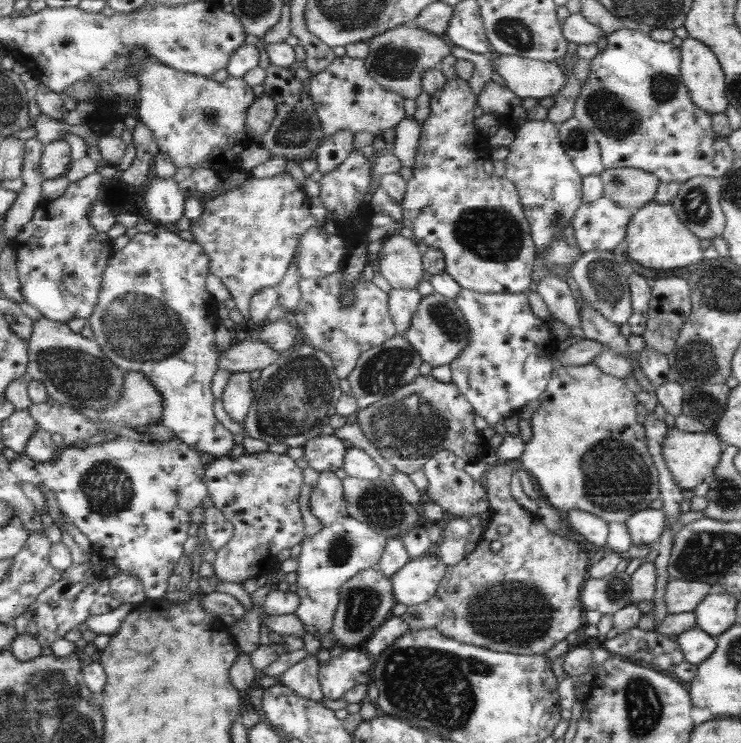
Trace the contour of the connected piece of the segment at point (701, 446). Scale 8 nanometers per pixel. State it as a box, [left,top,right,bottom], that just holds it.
[662,427,723,489]

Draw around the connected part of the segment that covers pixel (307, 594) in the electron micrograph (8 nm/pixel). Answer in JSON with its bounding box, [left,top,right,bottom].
[296,471,392,639]

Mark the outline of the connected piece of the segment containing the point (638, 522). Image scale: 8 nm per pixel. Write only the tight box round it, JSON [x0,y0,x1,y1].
[625,508,667,546]

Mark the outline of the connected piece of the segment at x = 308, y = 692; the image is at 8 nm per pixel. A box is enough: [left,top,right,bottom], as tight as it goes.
[281,654,326,701]

